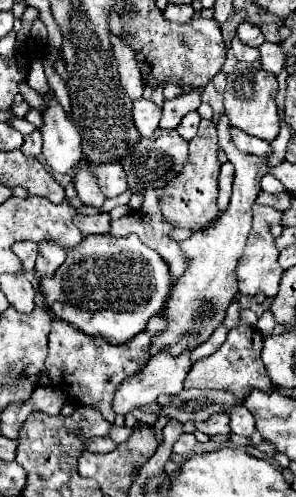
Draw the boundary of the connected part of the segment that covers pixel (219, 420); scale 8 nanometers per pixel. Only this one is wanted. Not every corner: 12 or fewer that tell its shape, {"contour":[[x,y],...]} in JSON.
{"contour":[[228,414],[196,422],[204,434],[230,434]]}

